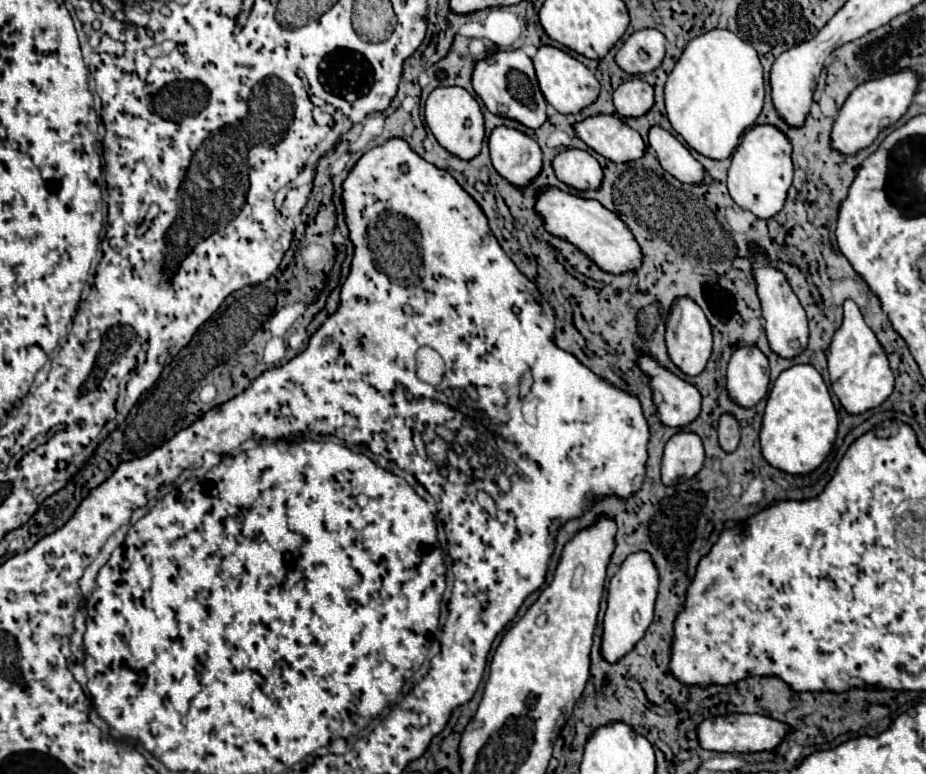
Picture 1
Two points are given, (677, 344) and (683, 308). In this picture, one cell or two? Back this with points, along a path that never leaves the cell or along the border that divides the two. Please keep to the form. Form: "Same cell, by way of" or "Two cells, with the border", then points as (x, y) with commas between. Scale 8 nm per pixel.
Same cell, by way of (678, 344), (683, 323)

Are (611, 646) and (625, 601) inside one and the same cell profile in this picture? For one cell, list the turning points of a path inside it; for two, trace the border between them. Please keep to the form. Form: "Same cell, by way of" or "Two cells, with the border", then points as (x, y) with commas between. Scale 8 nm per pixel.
Same cell, by way of (626, 624)

